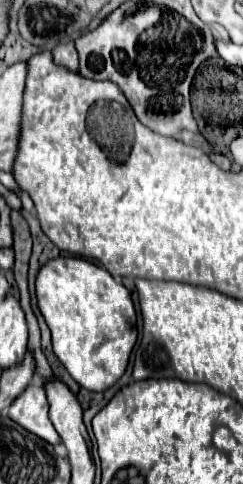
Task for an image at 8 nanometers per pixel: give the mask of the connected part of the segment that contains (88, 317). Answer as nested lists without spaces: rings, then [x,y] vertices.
[[[56,257],[44,263],[36,275],[36,301],[46,325],[52,331],[52,349],[60,363],[70,371],[70,377],[88,391],[106,391],[112,387],[126,371],[130,351],[136,343],[136,333],[128,323],[128,319],[136,319],[128,289],[122,283],[116,283],[104,267],[80,257]]]

